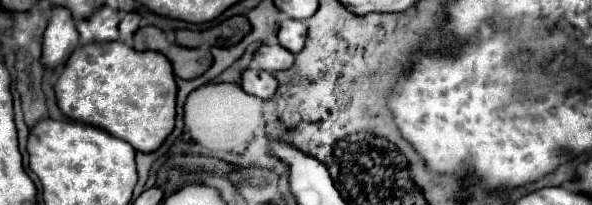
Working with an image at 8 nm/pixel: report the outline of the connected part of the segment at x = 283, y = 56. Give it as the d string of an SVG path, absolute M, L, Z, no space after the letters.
M262 45L254 53L254 67L268 71L268 73L290 69L292 63L294 63L294 53L286 51L280 45Z

